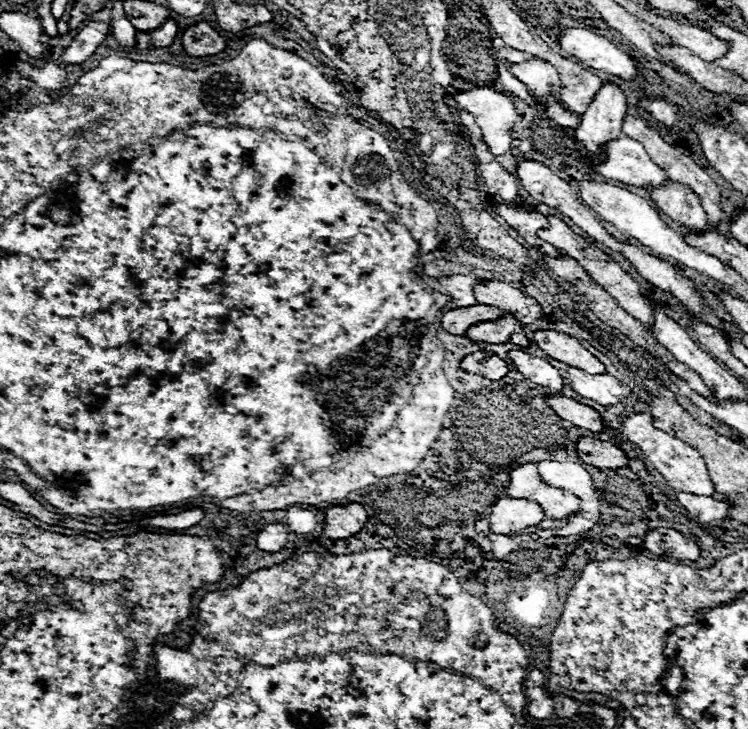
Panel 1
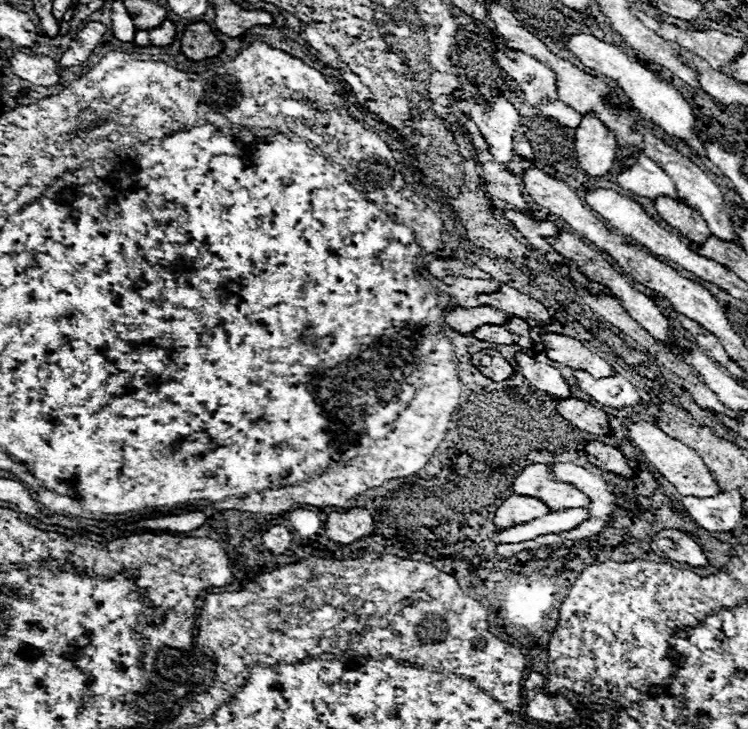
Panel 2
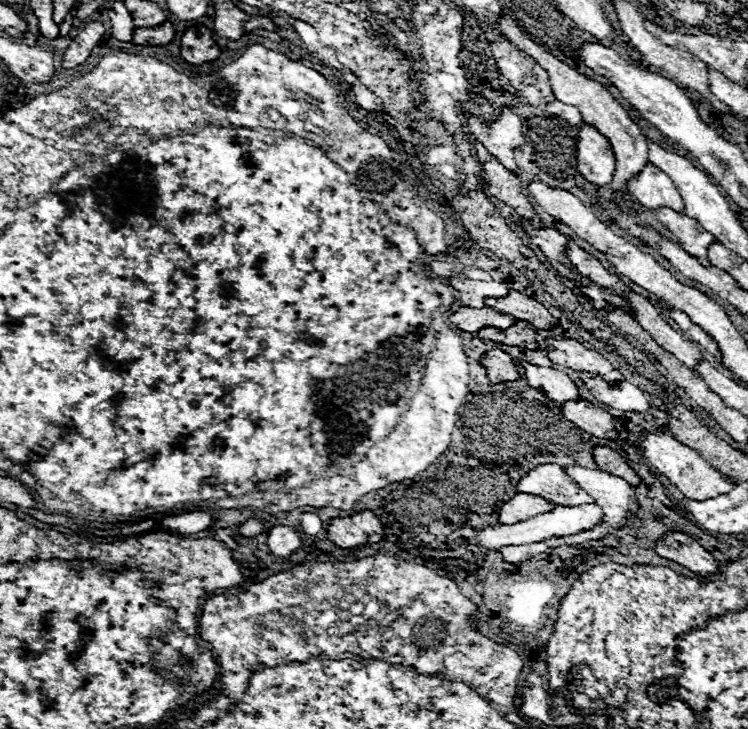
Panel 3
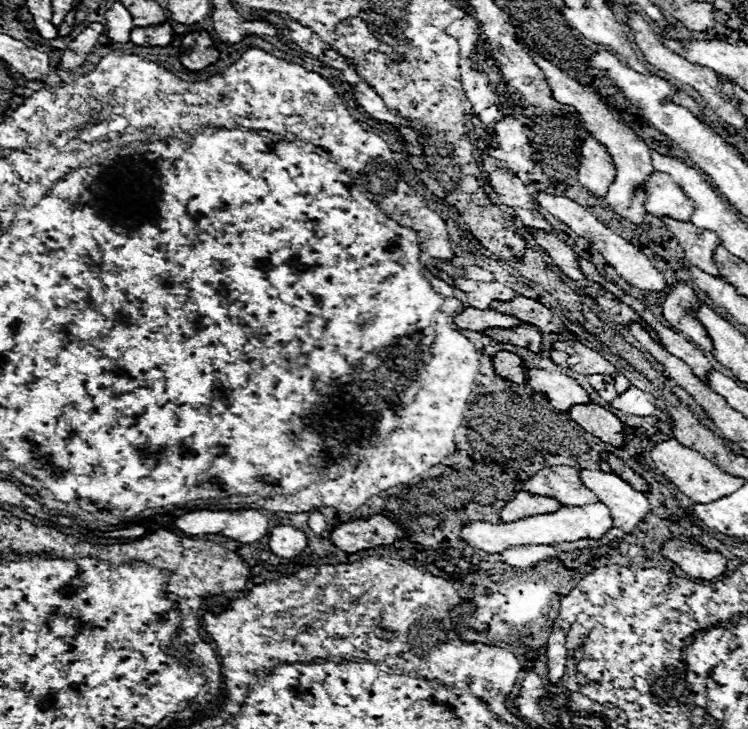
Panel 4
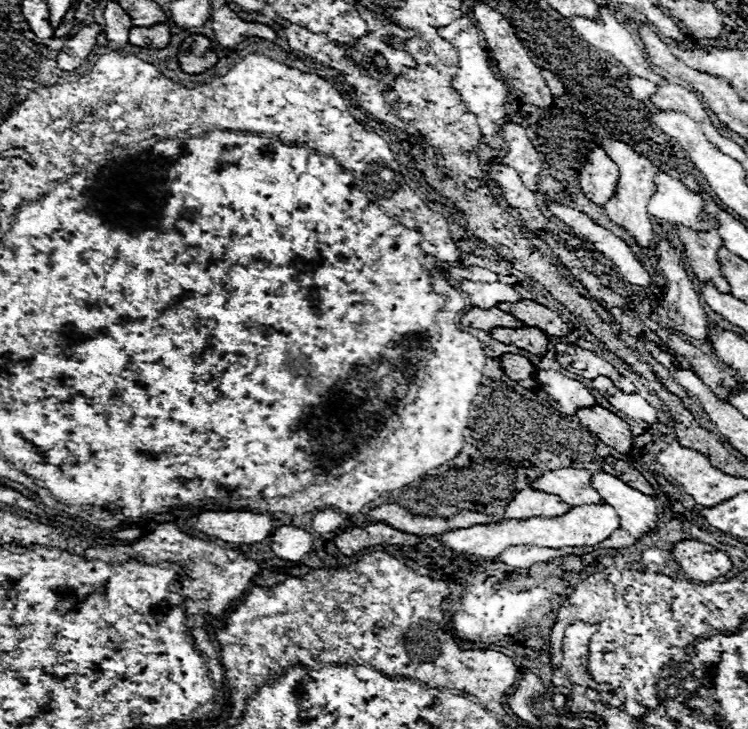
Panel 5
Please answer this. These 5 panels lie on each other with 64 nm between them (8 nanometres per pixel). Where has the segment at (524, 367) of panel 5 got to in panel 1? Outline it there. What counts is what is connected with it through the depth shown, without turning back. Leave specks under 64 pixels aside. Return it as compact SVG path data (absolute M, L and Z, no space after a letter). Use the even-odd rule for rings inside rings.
M474 352L460 362L460 368L488 380L500 380L508 374L508 364L492 352Z

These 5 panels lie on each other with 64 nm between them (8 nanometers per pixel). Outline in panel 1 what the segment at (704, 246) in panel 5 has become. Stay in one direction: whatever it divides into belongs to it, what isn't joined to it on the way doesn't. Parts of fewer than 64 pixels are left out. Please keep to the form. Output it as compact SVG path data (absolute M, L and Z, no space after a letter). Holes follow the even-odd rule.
M666 180L660 188L650 188L650 194L662 212L666 212L672 220L688 226L690 230L708 230L706 212L690 186Z

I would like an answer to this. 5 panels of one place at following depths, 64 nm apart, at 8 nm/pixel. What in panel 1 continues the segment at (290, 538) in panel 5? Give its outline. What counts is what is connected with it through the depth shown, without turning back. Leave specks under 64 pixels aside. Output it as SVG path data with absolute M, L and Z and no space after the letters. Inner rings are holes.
M272 522L256 534L256 546L266 552L278 552L284 548L286 542L288 542L288 526L280 522Z

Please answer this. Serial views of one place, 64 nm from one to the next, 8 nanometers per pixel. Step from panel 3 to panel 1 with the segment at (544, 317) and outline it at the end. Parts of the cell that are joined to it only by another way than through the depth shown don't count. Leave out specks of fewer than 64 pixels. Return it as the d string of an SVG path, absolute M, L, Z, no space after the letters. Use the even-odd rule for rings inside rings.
M486 280L486 282L476 284L474 296L478 304L496 306L504 310L506 314L514 316L520 324L530 324L542 316L542 308L538 306L534 298L522 294L520 290L500 280Z

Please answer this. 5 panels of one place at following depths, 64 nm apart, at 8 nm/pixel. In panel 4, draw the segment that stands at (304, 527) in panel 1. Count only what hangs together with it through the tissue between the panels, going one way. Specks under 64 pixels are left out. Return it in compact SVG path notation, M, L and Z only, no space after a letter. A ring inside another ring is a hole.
M316 511L308 516L308 528L314 532L314 534L320 534L328 529L328 522L326 517L320 512Z

